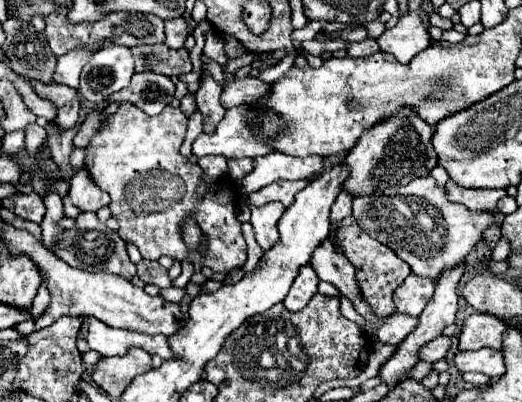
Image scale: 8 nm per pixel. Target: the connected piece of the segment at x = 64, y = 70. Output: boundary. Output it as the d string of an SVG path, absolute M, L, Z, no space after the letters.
M76 47L76 49L68 51L66 55L58 57L54 83L64 83L64 85L76 89L80 71L88 63L90 57L92 57L92 51L88 51L88 47Z

